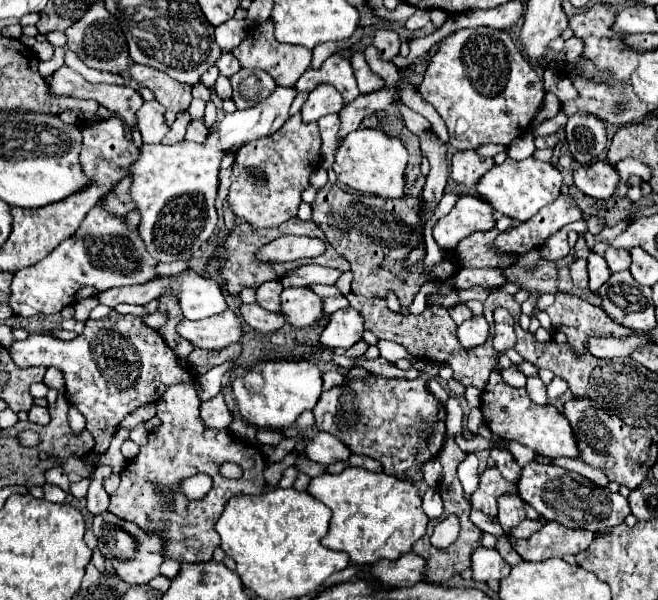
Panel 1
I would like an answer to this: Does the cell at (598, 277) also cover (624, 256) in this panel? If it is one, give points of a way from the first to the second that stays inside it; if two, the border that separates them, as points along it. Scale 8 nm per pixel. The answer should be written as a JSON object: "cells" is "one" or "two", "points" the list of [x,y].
{"cells":"two","points":[[604,256],[606,262],[608,263],[608,266],[610,267],[611,273]]}

